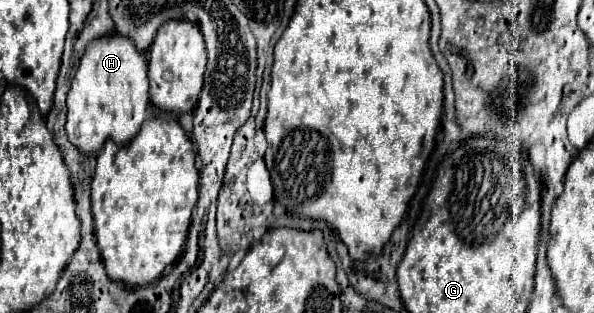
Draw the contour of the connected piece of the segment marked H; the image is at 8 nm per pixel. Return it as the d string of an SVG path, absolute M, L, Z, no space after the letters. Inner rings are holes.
M110 34L98 38L98 42L90 42L86 54L80 58L66 102L68 138L84 154L98 152L106 138L112 138L118 144L128 144L146 120L146 108L150 102L148 62L144 54L134 46L134 42L130 42L130 38L120 34Z

